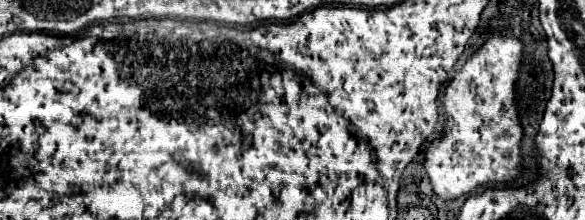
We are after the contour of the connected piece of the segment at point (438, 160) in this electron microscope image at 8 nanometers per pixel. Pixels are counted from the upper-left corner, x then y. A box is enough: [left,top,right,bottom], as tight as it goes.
[426,35,522,199]

